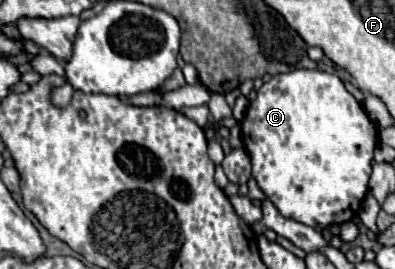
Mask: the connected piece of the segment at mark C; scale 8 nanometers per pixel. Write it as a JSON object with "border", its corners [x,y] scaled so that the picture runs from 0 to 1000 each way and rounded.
{"border":[[[737,260],[737,268],[722,268],[722,275],[691,283],[681,305],[671,305],[651,335],[651,364],[630,387],[630,401],[620,416],[620,439],[610,454],[610,513],[615,513],[620,558],[625,558],[630,587],[635,587],[641,662],[646,662],[651,691],[671,714],[671,729],[701,766],[701,781],[722,810],[757,818],[757,825],[767,825],[767,833],[777,833],[787,848],[828,848],[828,840],[843,840],[843,833],[884,825],[894,803],[904,803],[904,788],[914,773],[914,743],[929,721],[929,677],[934,677],[934,654],[939,654],[939,602],[944,602],[949,543],[959,528],[959,491],[954,491],[954,468],[944,461],[944,446],[919,409],[919,394],[878,342],[878,327],[858,297],[858,283],[818,268],[818,260]]]}

